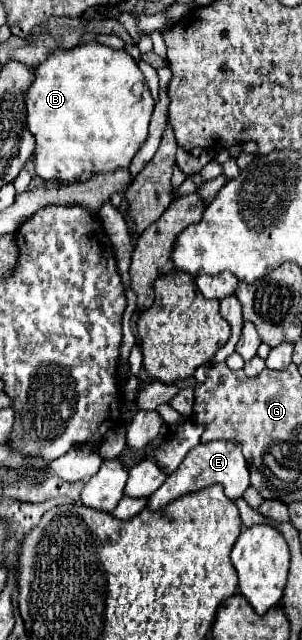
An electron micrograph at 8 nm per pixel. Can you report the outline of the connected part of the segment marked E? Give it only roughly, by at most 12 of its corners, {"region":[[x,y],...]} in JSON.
{"region":[[237,442],[199,444],[149,496],[155,512],[171,500],[221,484],[237,500],[249,470]]}

